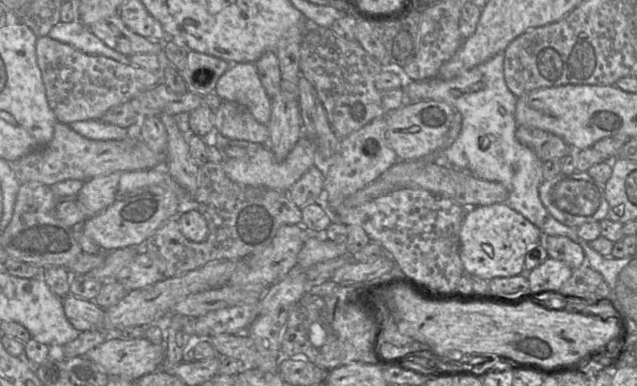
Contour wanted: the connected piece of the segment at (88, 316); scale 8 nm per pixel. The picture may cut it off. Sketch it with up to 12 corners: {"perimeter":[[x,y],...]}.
{"perimeter":[[68,294],[67,320],[79,332],[103,329],[104,309]]}

